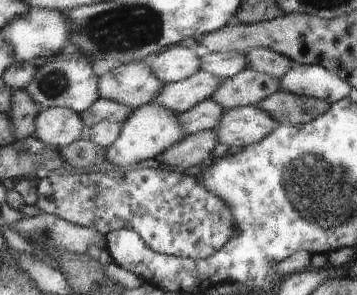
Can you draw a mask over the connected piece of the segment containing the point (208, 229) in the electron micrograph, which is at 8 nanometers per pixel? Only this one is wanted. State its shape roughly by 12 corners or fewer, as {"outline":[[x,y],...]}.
{"outline":[[67,166],[36,206],[154,251],[206,259],[227,202],[178,169]]}

